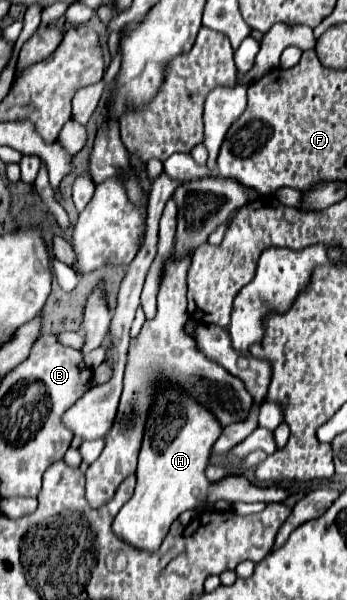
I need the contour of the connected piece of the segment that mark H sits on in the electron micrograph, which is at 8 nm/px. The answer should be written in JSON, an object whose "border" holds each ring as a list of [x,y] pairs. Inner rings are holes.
{"border":[[[161,390],[157,406],[149,410],[149,422],[145,422],[135,494],[119,510],[113,522],[113,532],[139,550],[155,552],[173,520],[177,520],[185,510],[195,510],[199,502],[207,500],[211,504],[209,508],[213,508],[217,500],[229,500],[230,503],[283,502],[289,496],[289,490],[283,486],[257,486],[242,476],[228,476],[219,484],[211,484],[205,478],[211,448],[221,436],[221,430],[217,418],[213,418],[213,414],[203,406],[197,406],[189,394],[181,394],[181,390]]]}

